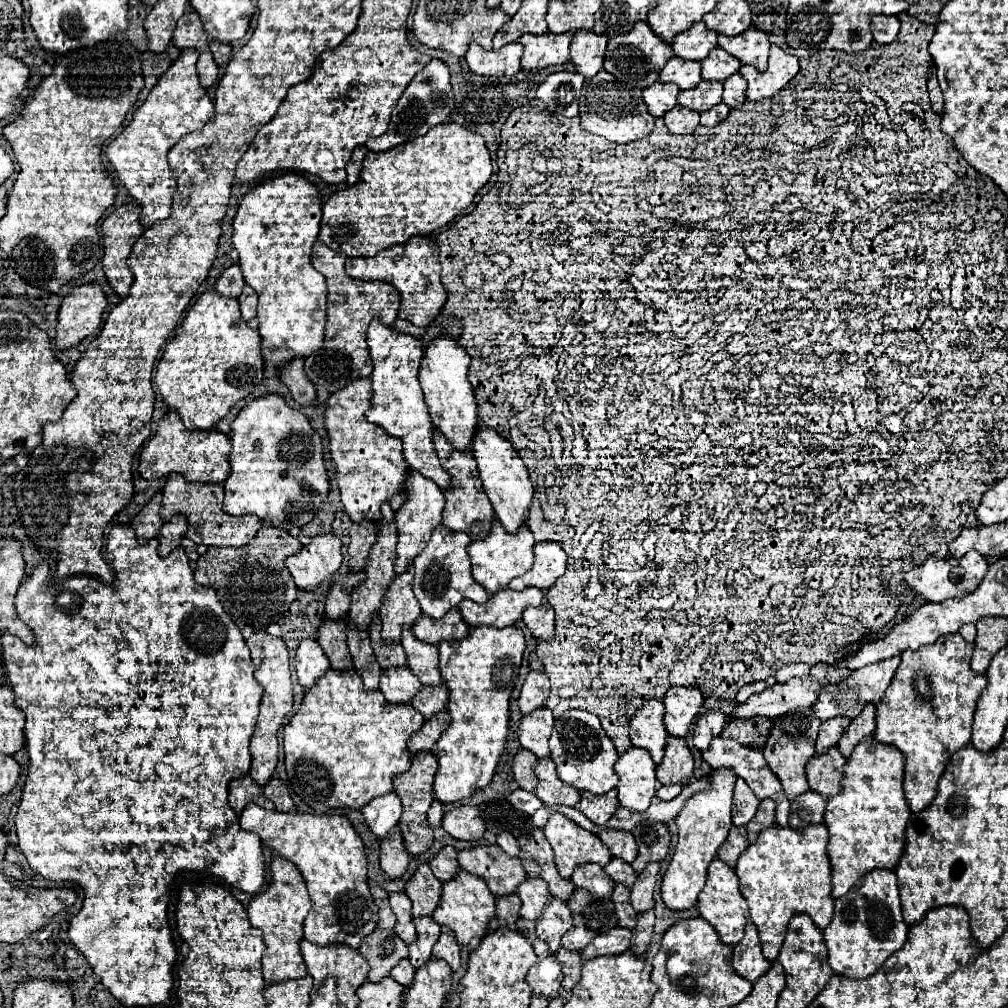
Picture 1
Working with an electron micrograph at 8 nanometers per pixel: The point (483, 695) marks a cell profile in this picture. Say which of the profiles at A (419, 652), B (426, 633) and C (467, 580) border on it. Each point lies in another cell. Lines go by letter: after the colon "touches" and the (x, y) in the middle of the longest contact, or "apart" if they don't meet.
A: touches (439, 665)
B: touches (455, 639)
C: apart

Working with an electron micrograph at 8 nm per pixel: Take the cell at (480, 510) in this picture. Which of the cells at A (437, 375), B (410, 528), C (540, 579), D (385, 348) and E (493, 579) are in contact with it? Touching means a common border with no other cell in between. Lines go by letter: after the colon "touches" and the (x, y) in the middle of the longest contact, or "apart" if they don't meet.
A: touches (450, 443)
B: touches (444, 507)
C: apart
D: touches (440, 461)
E: touches (487, 535)

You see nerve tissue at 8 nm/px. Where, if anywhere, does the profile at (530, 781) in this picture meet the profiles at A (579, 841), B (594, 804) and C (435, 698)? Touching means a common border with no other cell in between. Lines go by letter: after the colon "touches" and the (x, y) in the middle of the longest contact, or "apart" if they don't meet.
A: apart
B: apart
C: apart

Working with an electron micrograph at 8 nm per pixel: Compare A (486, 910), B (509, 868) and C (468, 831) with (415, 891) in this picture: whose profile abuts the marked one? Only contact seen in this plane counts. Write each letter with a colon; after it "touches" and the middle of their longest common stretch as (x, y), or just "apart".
A: touches (439, 901)
B: apart
C: apart

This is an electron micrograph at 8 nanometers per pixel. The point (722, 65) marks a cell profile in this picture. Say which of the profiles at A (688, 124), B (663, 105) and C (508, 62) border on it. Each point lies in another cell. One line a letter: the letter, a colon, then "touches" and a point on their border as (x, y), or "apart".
A: apart
B: apart
C: apart

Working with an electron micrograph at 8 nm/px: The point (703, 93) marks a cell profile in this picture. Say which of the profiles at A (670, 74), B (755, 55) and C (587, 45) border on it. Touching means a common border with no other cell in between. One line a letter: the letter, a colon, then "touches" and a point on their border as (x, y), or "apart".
A: touches (692, 87)
B: apart
C: apart

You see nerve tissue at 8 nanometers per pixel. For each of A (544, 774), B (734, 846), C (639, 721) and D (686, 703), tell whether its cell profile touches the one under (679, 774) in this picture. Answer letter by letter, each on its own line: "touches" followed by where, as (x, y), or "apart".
A: apart
B: apart
C: touches (664, 751)
D: touches (677, 737)

